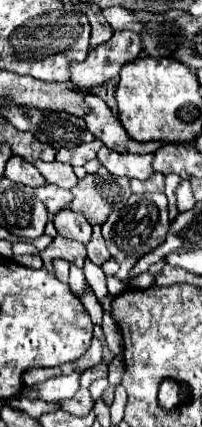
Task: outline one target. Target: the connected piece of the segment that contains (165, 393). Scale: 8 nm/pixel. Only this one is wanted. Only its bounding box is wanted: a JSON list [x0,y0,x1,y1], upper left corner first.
[158,379,180,409]

